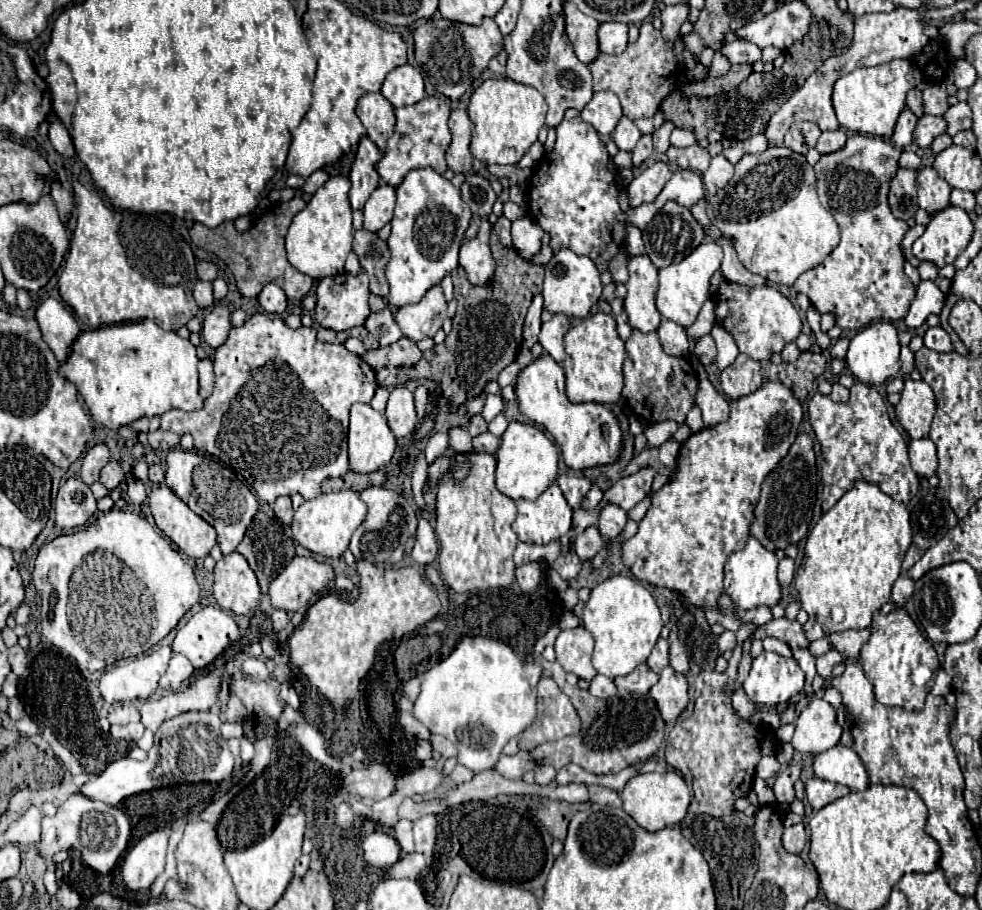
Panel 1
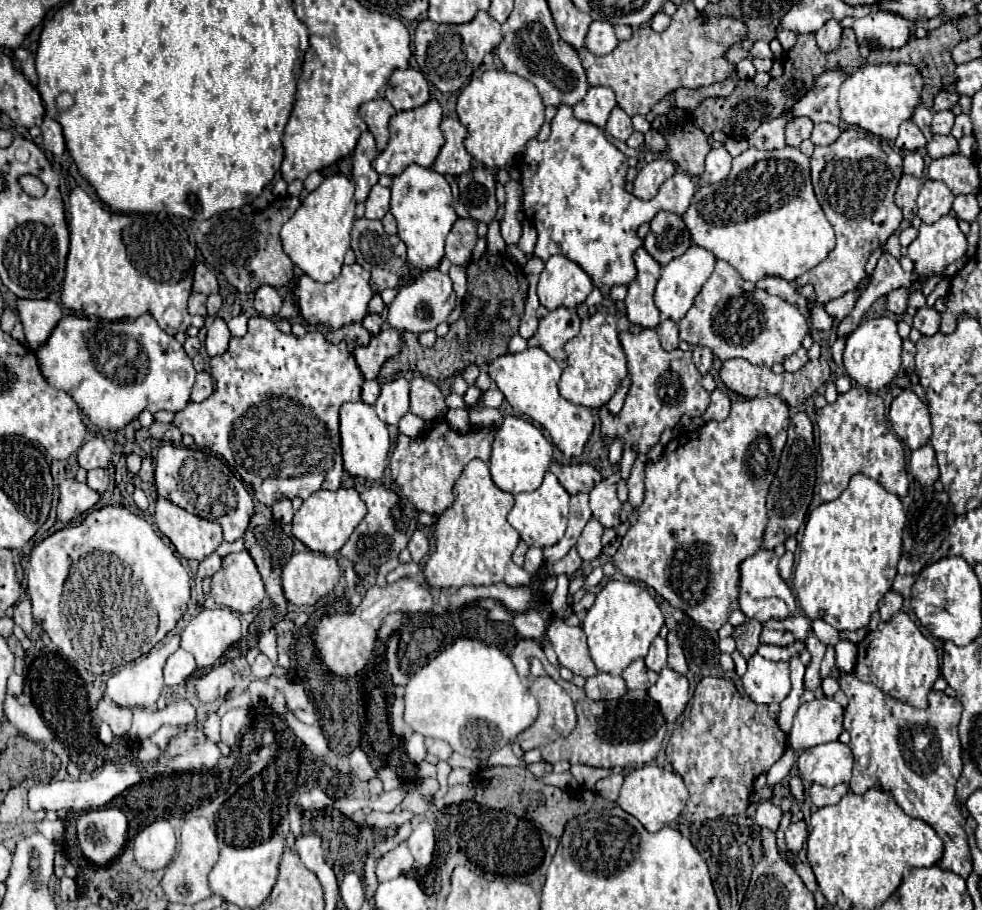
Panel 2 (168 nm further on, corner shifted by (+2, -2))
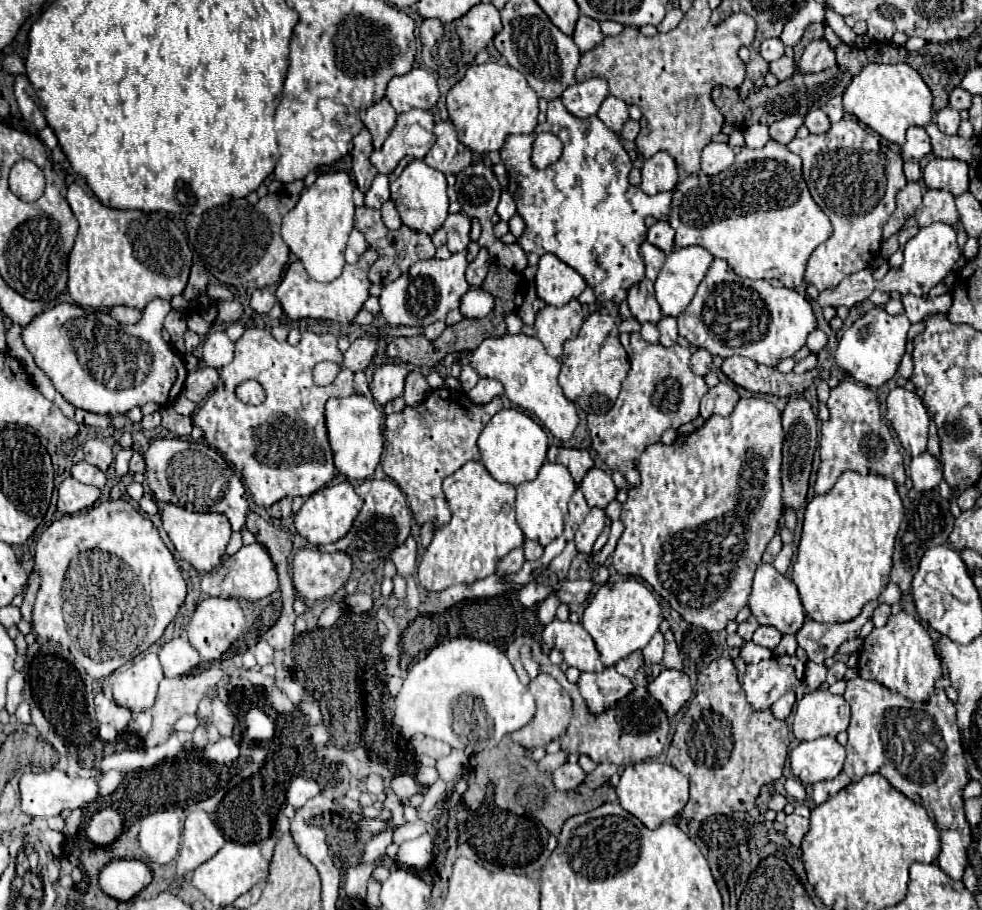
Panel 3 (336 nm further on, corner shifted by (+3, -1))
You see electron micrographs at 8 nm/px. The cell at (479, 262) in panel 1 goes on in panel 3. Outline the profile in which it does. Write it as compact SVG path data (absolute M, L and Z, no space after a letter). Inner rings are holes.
M449 214L445 224L447 232L447 248L449 252L461 252L469 244L469 228L471 228L471 218L467 214Z

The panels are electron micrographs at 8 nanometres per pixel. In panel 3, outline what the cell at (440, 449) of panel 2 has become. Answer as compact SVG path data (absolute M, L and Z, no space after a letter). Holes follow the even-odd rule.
M437 388L431 390L423 402L405 406L401 412L385 416L383 472L407 494L409 506L419 526L431 522L437 530L439 526L447 524L447 520L451 520L441 482L465 462L481 460L477 438L483 426L499 410L503 410L499 396L489 404L475 404L463 390Z

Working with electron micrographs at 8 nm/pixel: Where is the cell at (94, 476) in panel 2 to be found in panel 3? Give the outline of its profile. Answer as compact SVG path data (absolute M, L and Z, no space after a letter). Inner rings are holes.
M85 460L71 466L71 476L75 480L83 482L83 484L91 484L91 486L97 486L97 488L103 488L105 486L105 474L99 468L87 464Z

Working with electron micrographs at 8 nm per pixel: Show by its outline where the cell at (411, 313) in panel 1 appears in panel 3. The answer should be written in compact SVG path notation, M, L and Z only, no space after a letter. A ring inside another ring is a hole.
M467 252L451 254L447 260L431 258L431 260L419 260L411 264L409 272L403 272L395 282L385 284L383 292L379 296L381 314L391 326L429 326L437 320L445 320L447 312L453 308L459 308L461 296L469 290L469 284L465 280L465 268L467 268Z

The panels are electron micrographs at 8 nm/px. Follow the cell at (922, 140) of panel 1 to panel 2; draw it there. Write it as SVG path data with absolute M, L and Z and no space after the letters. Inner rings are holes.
M940 111L940 113L934 113L930 131L936 135L948 135L952 125L954 125L954 113L952 111Z

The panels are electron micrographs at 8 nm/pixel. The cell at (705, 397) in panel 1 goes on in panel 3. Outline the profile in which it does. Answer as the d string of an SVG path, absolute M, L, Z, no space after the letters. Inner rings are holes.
M719 382L717 386L709 388L709 392L703 396L703 400L701 400L701 416L705 420L711 418L713 414L729 416L735 410L737 402L739 402L739 394L737 394L735 386Z

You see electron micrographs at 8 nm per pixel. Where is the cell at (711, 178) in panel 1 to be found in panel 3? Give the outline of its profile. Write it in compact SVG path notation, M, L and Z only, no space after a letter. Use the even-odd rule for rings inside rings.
M709 142L703 148L701 154L701 170L707 176L719 174L725 168L729 168L733 164L733 150L729 144L721 144L721 142Z

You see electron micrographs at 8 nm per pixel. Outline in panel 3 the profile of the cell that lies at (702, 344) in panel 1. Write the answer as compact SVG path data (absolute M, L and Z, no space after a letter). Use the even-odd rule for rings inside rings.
M695 348L693 354L691 354L691 370L699 376L705 376L709 374L713 368L713 362L711 362L711 354L703 348Z

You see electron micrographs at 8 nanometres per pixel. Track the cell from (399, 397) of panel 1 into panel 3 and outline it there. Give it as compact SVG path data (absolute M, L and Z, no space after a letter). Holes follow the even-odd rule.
M381 364L375 368L373 378L371 378L371 394L373 398L385 406L389 400L397 398L403 394L403 384L405 384L405 376L407 376L407 368L401 364Z

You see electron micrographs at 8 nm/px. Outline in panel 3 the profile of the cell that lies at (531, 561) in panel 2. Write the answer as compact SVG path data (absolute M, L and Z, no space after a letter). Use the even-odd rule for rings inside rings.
M525 540L523 548L525 548L525 560L537 560L543 556L543 546L535 540Z

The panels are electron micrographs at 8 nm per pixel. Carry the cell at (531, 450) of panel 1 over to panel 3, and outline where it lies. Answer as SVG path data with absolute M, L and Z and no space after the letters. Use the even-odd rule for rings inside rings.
M505 408L505 410L497 412L485 424L485 428L479 434L477 446L481 452L481 460L483 460L485 468L489 470L489 474L499 482L517 486L521 482L529 482L529 480L537 478L537 472L545 462L549 438L545 434L545 430L525 412L515 410L515 408Z

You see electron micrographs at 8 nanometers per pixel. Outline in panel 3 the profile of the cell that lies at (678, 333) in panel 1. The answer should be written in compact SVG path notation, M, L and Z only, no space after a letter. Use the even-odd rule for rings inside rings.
M663 316L657 324L659 332L661 332L661 344L663 346L673 346L677 342L677 320L673 316Z

